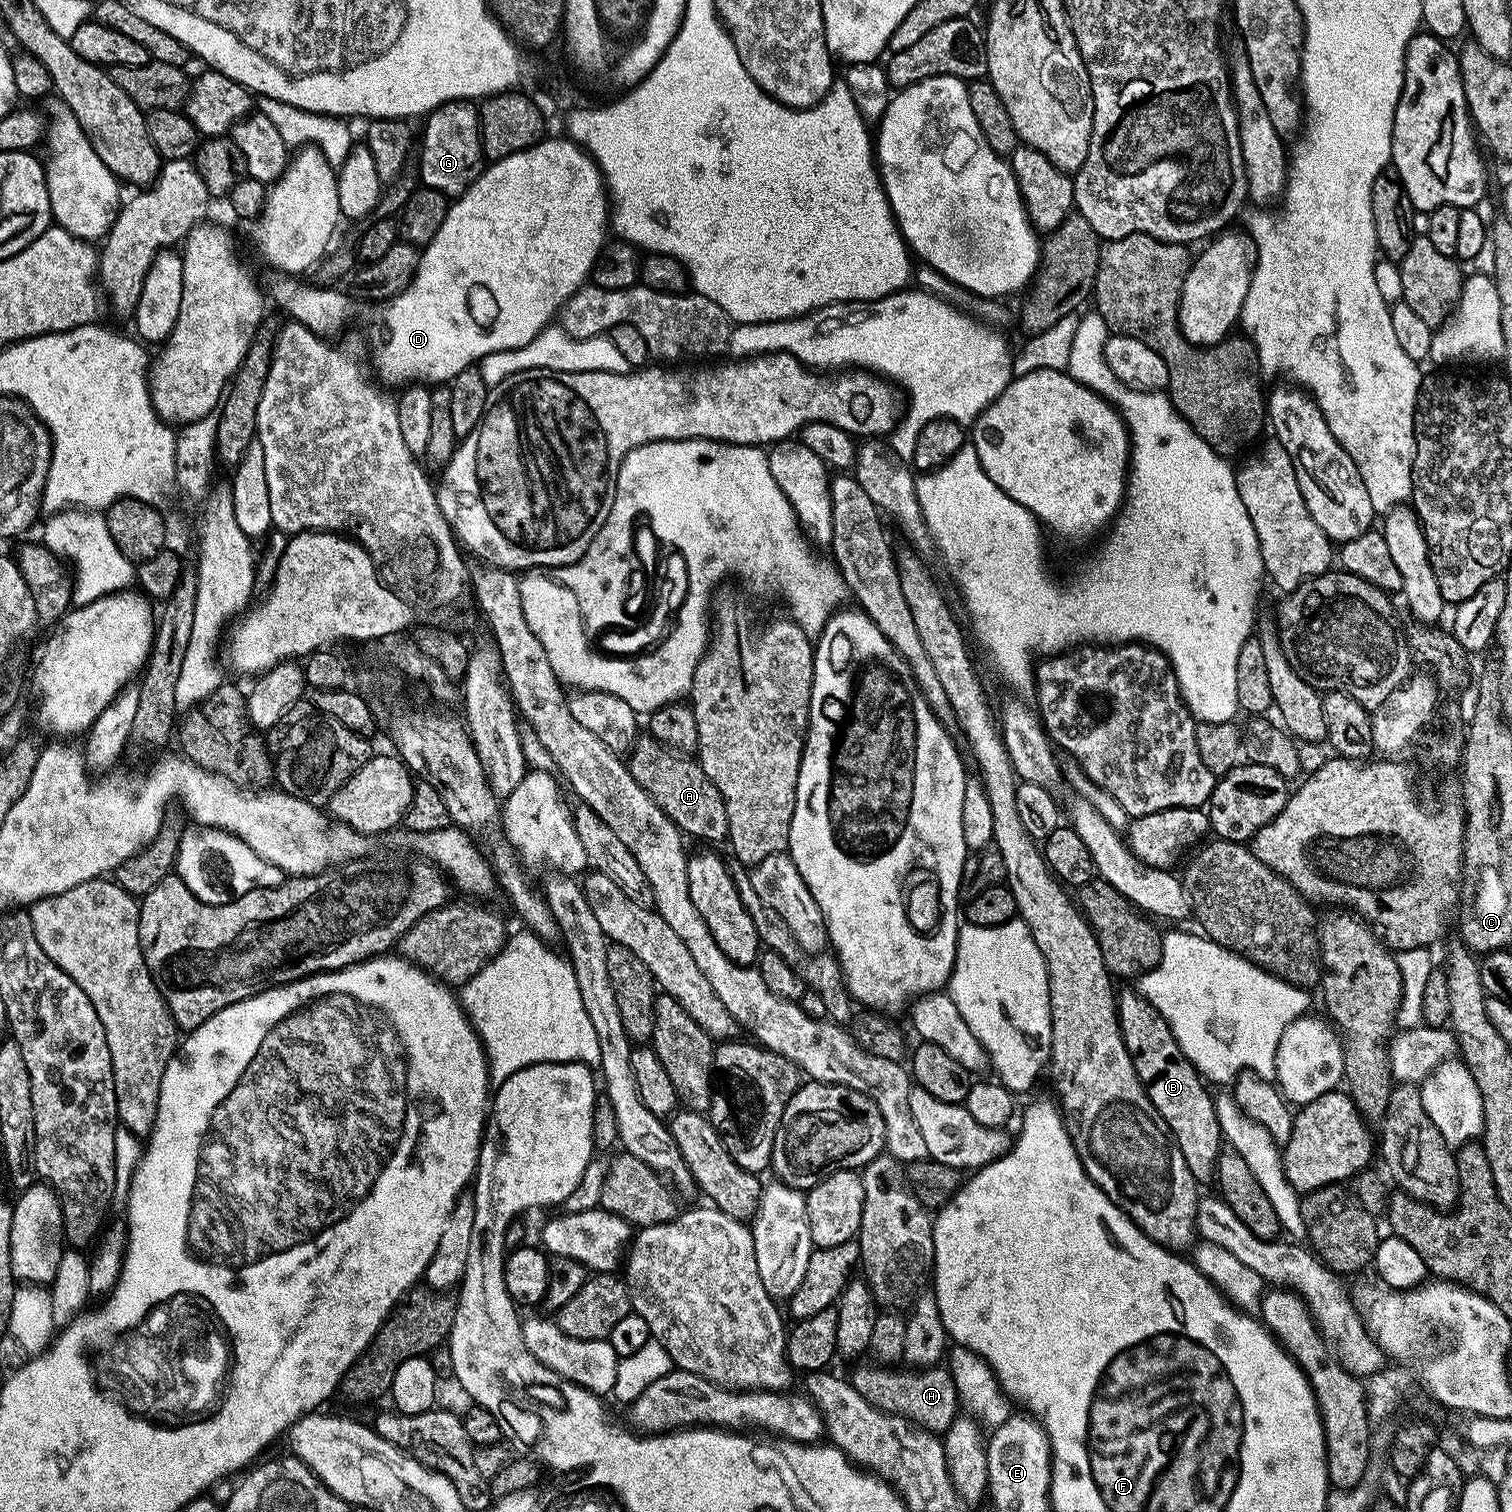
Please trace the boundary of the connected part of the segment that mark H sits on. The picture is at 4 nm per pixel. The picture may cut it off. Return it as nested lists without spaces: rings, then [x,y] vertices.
[[[869,1362],[865,1368],[857,1370],[850,1376],[850,1383],[862,1398],[872,1407],[880,1409],[887,1416],[900,1416],[924,1428],[928,1432],[945,1434],[948,1432],[961,1413],[960,1396],[955,1388],[955,1382],[947,1367],[937,1366],[919,1370],[903,1370],[898,1372],[895,1367],[877,1366]]]

